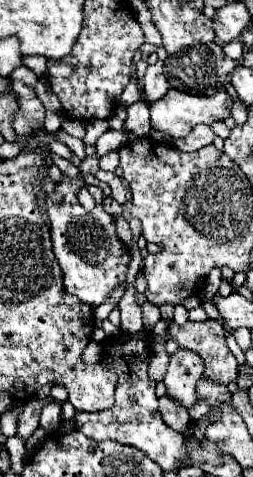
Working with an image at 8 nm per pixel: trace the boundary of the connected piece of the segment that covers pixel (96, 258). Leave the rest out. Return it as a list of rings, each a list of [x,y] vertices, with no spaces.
[[[63,175],[59,179],[59,183],[55,183],[55,193],[47,193],[47,213],[49,213],[49,221],[51,221],[53,253],[61,265],[63,289],[67,293],[79,297],[83,303],[101,305],[111,297],[113,287],[117,287],[119,283],[123,283],[127,279],[131,257],[129,257],[129,249],[125,247],[125,243],[115,233],[115,219],[103,209],[103,191],[99,187],[89,187],[89,193],[95,197],[97,205],[93,211],[85,211],[77,201],[77,193],[81,187],[85,187],[83,177],[65,177]]]

